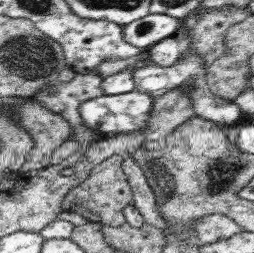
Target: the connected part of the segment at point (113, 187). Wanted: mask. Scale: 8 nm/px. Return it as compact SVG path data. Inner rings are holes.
M112 155L106 161L95 165L86 181L66 193L62 201L62 211L79 213L90 222L100 222L106 226L118 227L126 223L123 211L125 207L133 203L133 195L128 178L122 170L125 159L126 156L123 155Z

